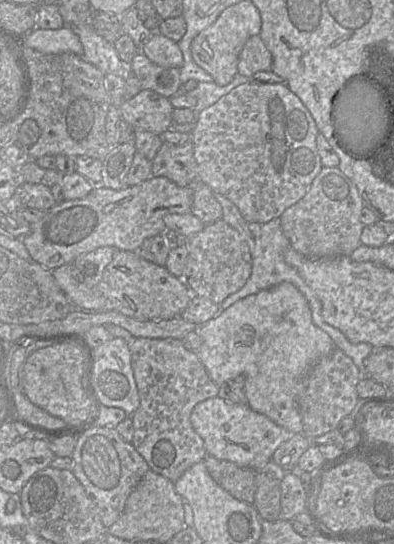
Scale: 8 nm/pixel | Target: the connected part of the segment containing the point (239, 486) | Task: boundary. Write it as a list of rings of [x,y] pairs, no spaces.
[[[207,455],[203,460],[210,476],[235,499],[254,503],[256,483],[255,470],[244,469],[236,464]]]

